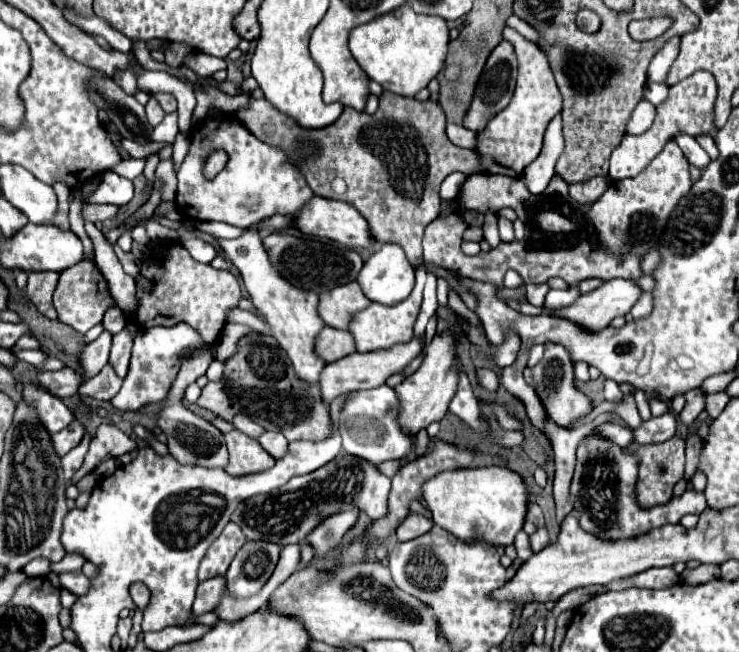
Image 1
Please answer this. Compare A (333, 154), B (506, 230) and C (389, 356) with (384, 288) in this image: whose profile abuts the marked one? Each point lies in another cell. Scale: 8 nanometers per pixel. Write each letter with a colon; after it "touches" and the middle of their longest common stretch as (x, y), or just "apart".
A: touches (404, 253)
B: apart
C: apart

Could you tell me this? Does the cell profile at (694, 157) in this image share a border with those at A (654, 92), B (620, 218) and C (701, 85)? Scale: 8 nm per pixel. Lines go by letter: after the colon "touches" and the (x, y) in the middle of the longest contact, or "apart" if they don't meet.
A: apart
B: touches (682, 151)
C: touches (684, 133)

